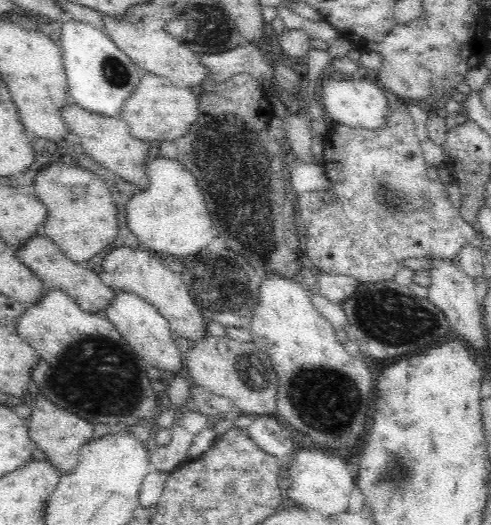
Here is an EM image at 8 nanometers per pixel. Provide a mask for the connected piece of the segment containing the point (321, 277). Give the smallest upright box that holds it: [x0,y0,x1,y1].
[315,270,362,305]

